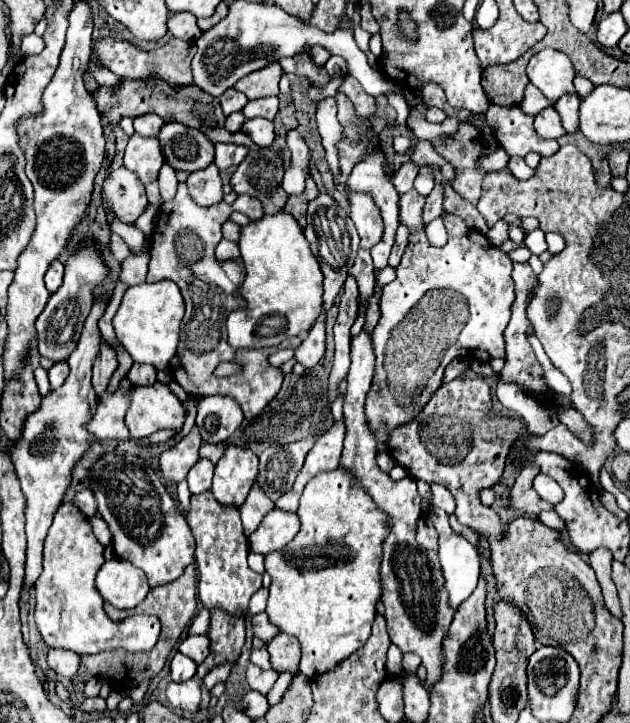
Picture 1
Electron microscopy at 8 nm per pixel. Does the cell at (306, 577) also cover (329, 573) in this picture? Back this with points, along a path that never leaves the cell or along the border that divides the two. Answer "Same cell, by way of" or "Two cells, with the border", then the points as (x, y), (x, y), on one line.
Same cell, by way of (317, 577)

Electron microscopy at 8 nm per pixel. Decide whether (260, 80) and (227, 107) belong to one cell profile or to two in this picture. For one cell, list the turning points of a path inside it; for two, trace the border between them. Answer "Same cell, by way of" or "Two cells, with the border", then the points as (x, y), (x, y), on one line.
Two cells, with the border (234, 88), (236, 89), (236, 91), (241, 91), (242, 93), (244, 93), (244, 95), (246, 95), (246, 97), (249, 100)

